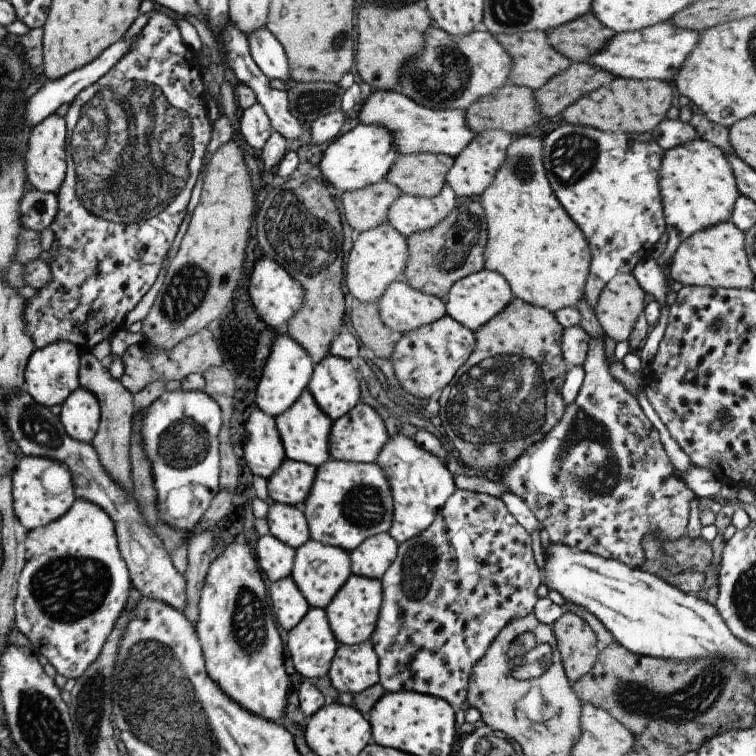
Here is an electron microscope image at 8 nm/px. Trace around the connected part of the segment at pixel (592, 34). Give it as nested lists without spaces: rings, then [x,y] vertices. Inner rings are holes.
[[[589,12],[549,29],[545,34],[547,42],[561,56],[571,62],[581,62],[598,51],[615,33]]]

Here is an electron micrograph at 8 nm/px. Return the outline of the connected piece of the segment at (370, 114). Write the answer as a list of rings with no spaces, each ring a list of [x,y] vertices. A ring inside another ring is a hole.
[[[371,90],[356,113],[362,125],[384,127],[392,135],[392,145],[399,155],[405,153],[435,153],[453,158],[476,135],[464,125],[464,112],[459,109],[433,110],[419,106],[399,92]]]

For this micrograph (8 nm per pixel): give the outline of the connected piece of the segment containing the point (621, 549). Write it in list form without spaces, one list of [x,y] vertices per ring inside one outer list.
[[[602,332],[598,334],[596,337],[589,337],[586,357],[583,362],[584,379],[573,402],[564,406],[562,417],[556,422],[555,426],[552,426],[553,430],[549,430],[547,434],[544,434],[545,438],[543,440],[529,445],[513,461],[511,466],[505,465],[503,470],[498,471],[499,482],[506,487],[507,491],[523,499],[523,502],[537,519],[540,528],[547,531],[549,542],[561,543],[570,546],[570,548],[575,548],[577,551],[593,553],[606,559],[615,559],[631,568],[637,568],[643,564],[640,554],[640,539],[645,534],[651,532],[661,533],[662,537],[670,541],[677,540],[686,534],[685,525],[689,516],[689,500],[695,498],[695,496],[675,472],[672,462],[667,458],[666,452],[661,446],[657,430],[646,417],[647,413],[641,410],[635,396],[629,394],[629,391],[611,376],[606,358],[603,355],[605,354],[603,351],[604,336]]]

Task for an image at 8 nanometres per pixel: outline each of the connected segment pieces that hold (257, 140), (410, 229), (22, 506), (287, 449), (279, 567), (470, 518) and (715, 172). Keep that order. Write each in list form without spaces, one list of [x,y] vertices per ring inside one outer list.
[[[255,102],[238,114],[238,134],[251,148],[259,150],[274,132],[266,112]]]
[[[445,183],[432,197],[418,197],[401,193],[389,205],[388,223],[407,238],[417,231],[427,230],[446,217],[460,199]]]
[[[19,455],[11,474],[12,509],[21,526],[28,531],[45,526],[65,514],[76,499],[69,469],[48,457]]]
[[[306,388],[302,390],[291,408],[278,414],[274,421],[280,434],[285,458],[304,462],[313,465],[315,468],[329,460],[328,434],[332,420],[317,406],[311,393]]]
[[[268,533],[257,539],[254,549],[254,558],[258,568],[269,582],[280,581],[290,576],[294,561],[294,548]]]
[[[454,487],[451,496],[444,502],[439,513],[433,518],[431,524],[416,537],[408,538],[400,542],[396,548],[397,556],[387,567],[381,576],[380,585],[382,590],[382,601],[375,621],[373,632],[368,638],[372,642],[373,650],[378,658],[378,683],[384,688],[385,692],[413,691],[437,697],[448,702],[454,709],[461,706],[465,700],[467,681],[473,664],[478,658],[483,656],[489,643],[497,636],[497,633],[513,619],[527,616],[532,612],[533,605],[538,597],[535,595],[537,586],[542,583],[539,569],[533,561],[531,551],[531,536],[517,522],[517,518],[512,517],[503,501],[499,497],[492,497],[485,493],[471,492]]]
[[[699,137],[664,151],[658,168],[658,189],[665,221],[664,232],[667,232],[665,248],[661,255],[654,260],[659,269],[664,268],[664,264],[668,263],[677,246],[691,233],[727,221],[733,203],[740,195],[736,189],[729,163],[725,160],[722,150]]]

